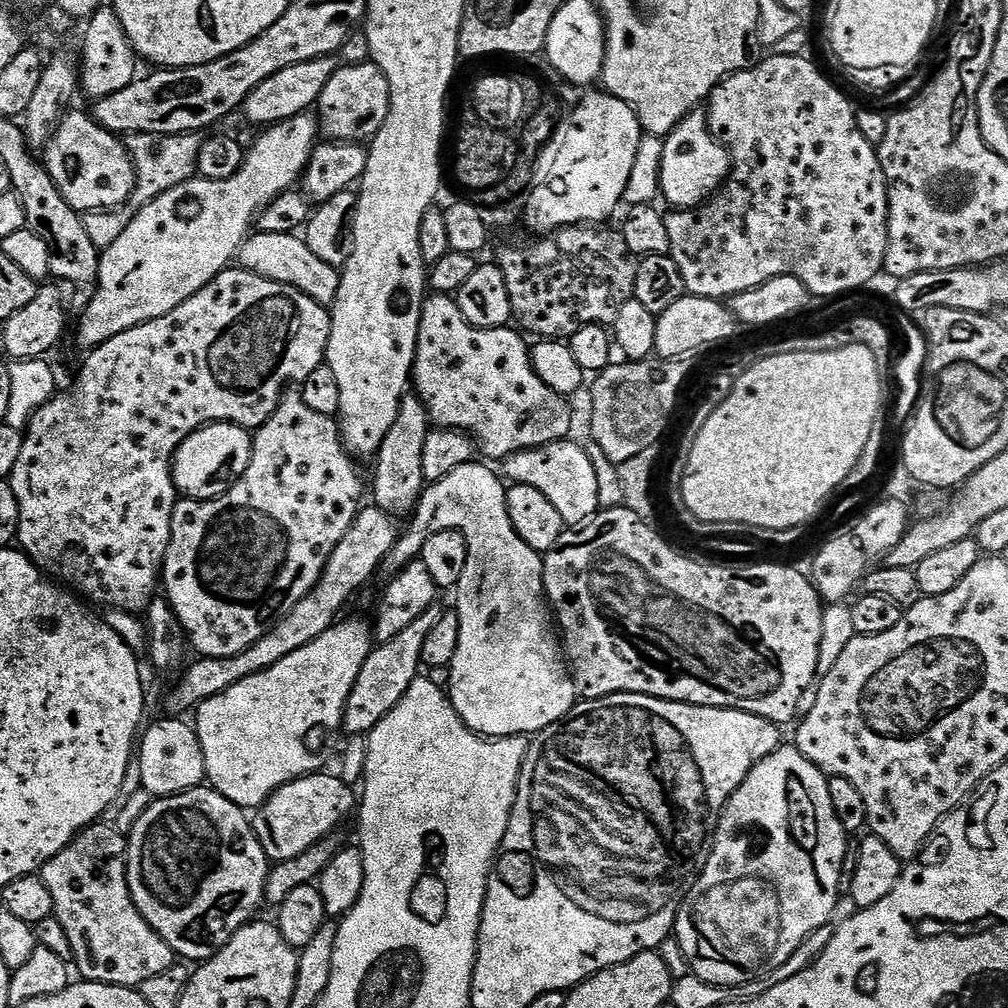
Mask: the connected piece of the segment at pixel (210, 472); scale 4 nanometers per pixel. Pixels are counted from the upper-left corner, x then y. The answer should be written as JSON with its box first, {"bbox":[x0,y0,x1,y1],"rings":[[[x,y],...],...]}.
{"bbox":[172,424,252,500],"rings":[[[208,424],[205,428],[199,428],[197,432],[191,432],[180,443],[180,448],[172,458],[172,481],[176,483],[177,493],[189,500],[213,500],[215,496],[227,492],[240,479],[246,466],[250,466],[252,441],[249,429],[239,428],[237,424]]]}

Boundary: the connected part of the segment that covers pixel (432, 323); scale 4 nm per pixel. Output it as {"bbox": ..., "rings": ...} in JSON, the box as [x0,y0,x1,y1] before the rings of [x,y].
{"bbox":[411,294,572,462],"rings":[[[432,294],[425,299],[416,360],[412,364],[411,383],[415,395],[426,406],[429,421],[438,428],[451,428],[466,432],[474,437],[475,447],[489,461],[503,462],[515,452],[541,448],[563,440],[572,428],[572,408],[569,397],[559,396],[532,368],[532,354],[529,341],[524,341],[515,327],[479,328],[468,323],[455,299],[448,294]]]}

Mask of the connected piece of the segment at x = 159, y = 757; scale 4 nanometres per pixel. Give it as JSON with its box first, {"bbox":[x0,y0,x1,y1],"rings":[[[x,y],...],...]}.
{"bbox":[138,718,205,797],"rings":[[[168,718],[157,724],[149,723],[138,740],[138,768],[140,764],[140,784],[149,792],[149,797],[177,796],[179,792],[189,792],[191,788],[205,783],[204,759],[198,734],[191,723],[184,718]]]}

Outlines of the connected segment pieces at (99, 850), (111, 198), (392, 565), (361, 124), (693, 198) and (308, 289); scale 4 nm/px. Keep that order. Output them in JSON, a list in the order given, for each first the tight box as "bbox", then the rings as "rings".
[{"bbox":[42,823,174,989],"rings":[[[104,823],[89,824],[88,827],[82,829],[61,852],[54,854],[54,858],[50,858],[45,862],[42,875],[47,888],[50,889],[50,894],[54,898],[54,914],[58,918],[58,922],[62,922],[62,930],[66,930],[66,938],[70,938],[70,950],[72,951],[75,971],[77,968],[84,975],[81,977],[85,981],[94,984],[113,984],[123,988],[139,989],[140,984],[146,982],[146,978],[154,978],[154,974],[162,974],[162,970],[170,970],[170,966],[174,963],[174,953],[170,945],[141,918],[140,911],[137,910],[134,898],[130,894],[130,886],[128,885],[128,841],[125,833],[123,831],[120,833],[118,829],[111,828],[110,825]]]},{"bbox":[42,110,136,214],"rings":[[[72,110],[60,117],[43,149],[42,160],[58,190],[62,190],[62,198],[81,214],[120,207],[128,201],[136,185],[136,171],[127,143],[117,133],[107,132],[87,111]]]},{"bbox":[380,462,578,738],"rings":[[[479,462],[463,464],[462,466],[458,466],[458,470],[450,470],[450,474],[446,474],[446,478],[442,478],[438,482],[428,484],[427,487],[425,487],[424,493],[420,495],[420,500],[411,513],[410,519],[412,519],[412,521],[409,522],[408,529],[406,529],[405,532],[403,529],[403,531],[397,535],[390,554],[386,554],[386,558],[380,564],[380,572],[383,573],[383,575],[386,574],[385,577],[388,578],[397,576],[406,565],[411,564],[413,560],[419,557],[422,546],[432,536],[433,532],[444,532],[447,528],[455,528],[456,531],[462,533],[468,543],[467,575],[470,577],[470,580],[472,576],[472,609],[469,610],[468,616],[466,612],[466,638],[460,639],[458,642],[458,650],[454,650],[454,658],[450,665],[450,682],[446,689],[448,698],[451,700],[454,710],[462,718],[464,725],[485,738],[499,738],[502,736],[531,737],[533,734],[541,732],[542,729],[548,728],[551,724],[556,724],[562,720],[566,713],[577,704],[578,697],[562,647],[561,637],[554,627],[554,620],[550,615],[550,605],[547,599],[545,599],[544,562],[541,553],[534,551],[530,546],[526,546],[526,542],[522,542],[522,538],[518,538],[518,534],[510,522],[508,494],[505,481],[501,479],[499,475],[496,477],[495,474],[487,468],[487,466],[489,467],[487,463],[484,464],[479,464]]]},{"bbox":[318,64,390,144],"rings":[[[344,64],[326,82],[318,105],[318,128],[329,141],[359,144],[371,141],[390,114],[390,82],[377,64]]]},{"bbox":[660,111,730,210],"rings":[[[703,111],[690,113],[679,126],[664,140],[664,153],[662,154],[662,170],[660,171],[660,190],[663,199],[672,203],[676,210],[695,210],[709,198],[720,191],[725,180],[730,176],[730,157],[728,149],[712,135],[708,129],[708,117]]]},{"bbox":[238,231,341,306],"rings":[[[257,231],[255,234],[249,235],[239,250],[238,264],[239,267],[258,274],[262,278],[270,278],[274,282],[294,286],[298,290],[302,290],[302,294],[314,298],[314,302],[319,304],[331,306],[338,298],[341,269],[332,268],[326,262],[322,262],[322,258],[318,258],[318,254],[314,254],[314,250],[310,250],[307,239],[291,232],[266,234]]]}]

